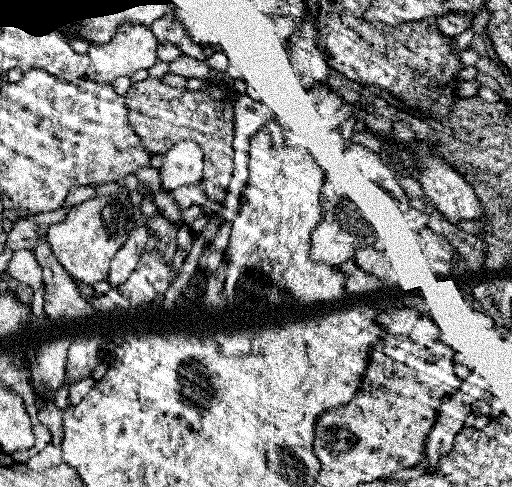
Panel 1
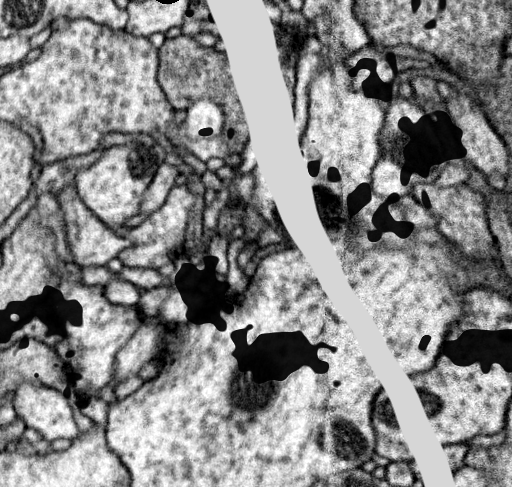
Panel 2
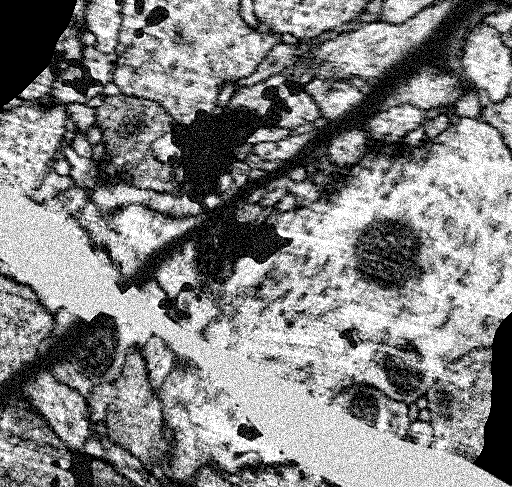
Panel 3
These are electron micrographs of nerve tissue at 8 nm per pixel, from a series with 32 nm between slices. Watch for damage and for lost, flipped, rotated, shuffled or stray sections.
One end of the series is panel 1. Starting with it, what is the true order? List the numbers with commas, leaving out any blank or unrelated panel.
1, 2, 3

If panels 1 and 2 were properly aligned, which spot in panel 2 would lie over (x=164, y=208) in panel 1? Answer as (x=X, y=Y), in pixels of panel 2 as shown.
(x=185, y=157)

